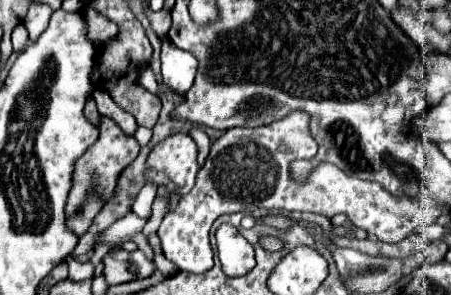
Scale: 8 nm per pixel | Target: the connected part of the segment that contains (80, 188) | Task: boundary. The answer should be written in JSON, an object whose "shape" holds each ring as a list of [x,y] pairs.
{"shape":[[[102,117],[98,129],[100,129],[98,141],[76,161],[76,169],[74,169],[74,187],[72,187],[70,197],[68,197],[66,215],[72,215],[74,211],[80,209],[80,205],[84,203],[86,195],[92,191],[94,185],[96,185],[96,191],[102,193],[102,199],[104,199],[104,201],[110,201],[112,195],[114,195],[114,189],[116,189],[118,175],[138,157],[138,151],[140,151],[138,141],[136,141],[134,137],[126,135],[112,119]]]}

